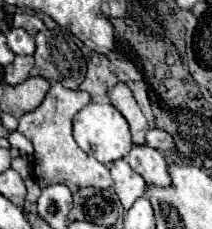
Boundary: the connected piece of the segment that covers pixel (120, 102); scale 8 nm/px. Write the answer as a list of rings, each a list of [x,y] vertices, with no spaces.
[[[117,84],[113,88],[109,88],[107,92],[111,106],[115,106],[123,118],[129,122],[131,128],[131,136],[133,136],[133,144],[145,144],[145,134],[147,134],[147,120],[143,116],[143,112],[139,110],[133,92],[129,90],[129,86],[125,84]]]

